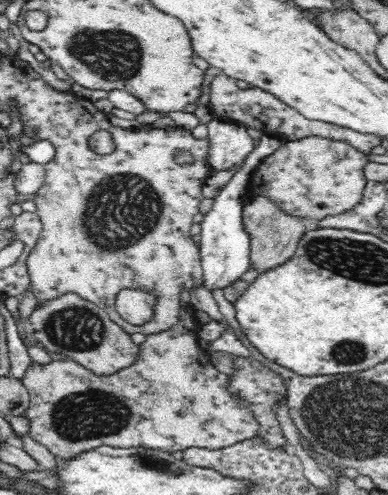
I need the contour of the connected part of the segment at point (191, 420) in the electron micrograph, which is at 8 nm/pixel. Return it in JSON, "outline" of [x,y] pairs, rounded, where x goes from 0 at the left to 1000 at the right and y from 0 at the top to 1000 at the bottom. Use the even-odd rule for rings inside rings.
{"outline":[[[469,626],[469,642],[474,651],[464,651],[443,667],[381,679],[376,691],[361,695],[361,723],[351,727],[351,735],[289,760],[253,760],[237,747],[222,747],[222,739],[196,727],[134,723],[134,731],[124,735],[77,727],[77,739],[57,764],[62,784],[72,784],[77,792],[77,812],[72,828],[62,828],[57,840],[77,857],[77,881],[88,885],[88,893],[119,901],[155,929],[180,929],[206,925],[206,917],[247,909],[258,901],[314,909],[412,909],[443,921],[448,913],[485,913],[495,905],[582,909],[593,901],[608,901],[613,893],[649,889],[660,881],[660,853],[582,792],[588,760],[567,756],[557,739],[541,735],[541,711],[521,711],[510,703],[515,655],[505,655],[500,630]],[[268,796],[289,796],[289,808],[304,816],[268,816],[268,804],[278,804]]]}

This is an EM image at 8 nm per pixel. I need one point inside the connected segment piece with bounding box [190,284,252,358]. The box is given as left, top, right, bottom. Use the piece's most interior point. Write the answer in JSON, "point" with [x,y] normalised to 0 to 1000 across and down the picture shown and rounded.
{"point":[523,608]}

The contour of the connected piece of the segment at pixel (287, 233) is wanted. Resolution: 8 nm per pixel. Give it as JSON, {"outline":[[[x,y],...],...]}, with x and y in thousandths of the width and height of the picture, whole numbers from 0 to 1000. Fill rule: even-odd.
{"outline":[[[665,400],[660,408],[644,408],[644,416],[624,424],[619,444],[624,444],[624,465],[639,477],[639,493],[644,493],[644,517],[639,517],[644,545],[660,549],[660,562],[742,529],[758,517],[784,469],[799,461],[799,453],[789,453],[784,444],[763,444],[722,432],[722,424],[711,424],[711,416],[701,416],[686,400]]]}

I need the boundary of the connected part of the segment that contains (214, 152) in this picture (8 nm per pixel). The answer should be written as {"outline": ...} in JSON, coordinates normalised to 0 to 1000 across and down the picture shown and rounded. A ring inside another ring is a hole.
{"outline":[[[546,242],[531,251],[536,259],[536,299],[531,299],[531,331],[541,347],[593,343],[598,335],[619,335],[629,315],[655,303],[655,283],[639,275],[639,259],[613,255],[603,246]]]}

